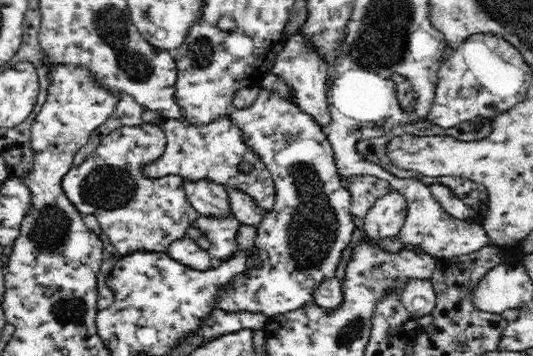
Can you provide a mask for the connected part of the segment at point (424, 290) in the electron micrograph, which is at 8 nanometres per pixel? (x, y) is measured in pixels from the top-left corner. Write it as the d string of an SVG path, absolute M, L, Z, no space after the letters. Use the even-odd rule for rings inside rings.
M415 278L400 291L400 300L412 316L422 316L434 311L436 292L430 280Z

